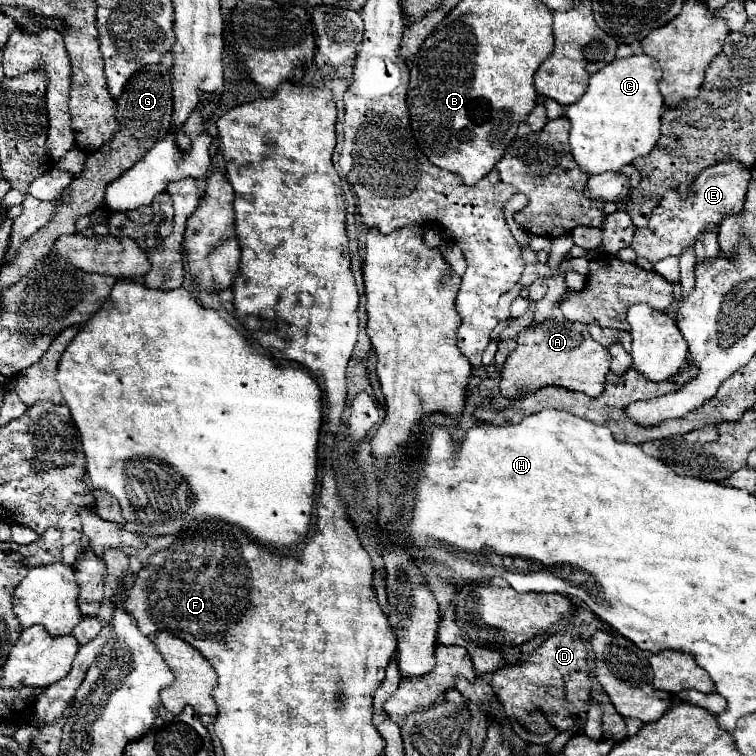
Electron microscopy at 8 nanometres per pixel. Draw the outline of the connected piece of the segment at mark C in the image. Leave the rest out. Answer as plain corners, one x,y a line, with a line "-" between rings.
632,55
626,59
614,59
598,73
590,77
586,93
566,109
566,117
572,123
570,129
570,147
576,163
588,175
600,175
606,171
620,171
624,165
630,165
634,159
648,155
660,139
660,117
664,113
664,99
658,89
662,77
660,63
648,55

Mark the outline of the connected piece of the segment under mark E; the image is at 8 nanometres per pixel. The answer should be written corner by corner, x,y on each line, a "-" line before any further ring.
730,157
726,161
720,161
720,163
704,169
700,173
700,177
694,181
694,185
690,187
690,197
686,201
678,197
676,189
666,191
660,205
652,211
652,219
650,219
648,227
636,229
634,241
630,247
636,251
636,255
646,257
650,263
658,263
660,259
664,259
668,255
680,255
682,249
694,245
700,231
718,227
726,215
742,211
750,177
752,177
750,167
738,163
736,159

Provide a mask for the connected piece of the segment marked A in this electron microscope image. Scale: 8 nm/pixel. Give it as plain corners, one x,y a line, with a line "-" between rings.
546,319
546,323
532,323
522,329
516,341
518,347
502,367
500,393
506,399
520,399
548,385
580,391
588,397
598,397
604,391
604,377
610,371
610,353
590,337
588,325
566,319

